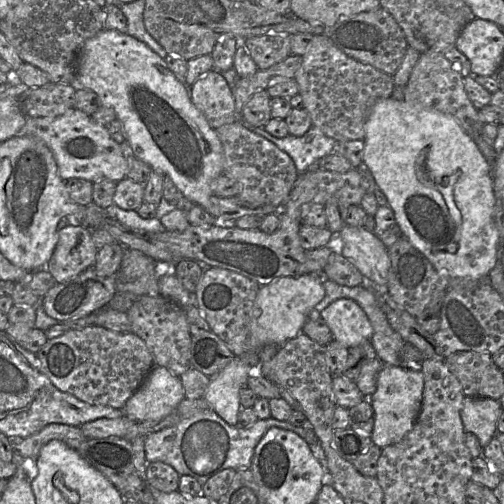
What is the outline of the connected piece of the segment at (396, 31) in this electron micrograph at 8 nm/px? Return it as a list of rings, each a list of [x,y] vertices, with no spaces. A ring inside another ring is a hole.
[[[379,6],[368,12],[341,18],[332,26],[326,26],[323,35],[346,55],[393,76],[399,69],[408,48],[405,33],[393,16]]]

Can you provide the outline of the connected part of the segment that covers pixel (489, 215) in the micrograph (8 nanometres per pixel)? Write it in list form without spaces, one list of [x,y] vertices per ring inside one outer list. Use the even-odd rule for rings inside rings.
[[[393,97],[381,99],[371,108],[365,122],[365,147],[363,163],[372,174],[376,184],[380,187],[388,200],[388,206],[393,210],[395,219],[410,243],[422,252],[434,267],[450,279],[484,280],[488,279],[490,271],[498,260],[499,230],[495,221],[495,193],[493,189],[492,165],[480,151],[471,136],[461,127],[456,119],[438,110],[414,106],[404,100]]]

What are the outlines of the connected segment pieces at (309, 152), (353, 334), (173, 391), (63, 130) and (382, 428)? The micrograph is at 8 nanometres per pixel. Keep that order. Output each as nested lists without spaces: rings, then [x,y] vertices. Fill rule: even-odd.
[[[238,115],[238,119],[248,129],[271,141],[279,149],[286,152],[294,161],[299,174],[314,168],[318,160],[332,154],[337,149],[338,141],[325,135],[315,125],[312,125],[303,136],[296,137],[289,134],[284,138],[277,138],[266,132],[263,127],[255,127],[245,123],[240,115]]]
[[[338,299],[326,307],[320,316],[332,332],[333,340],[347,348],[370,340],[372,325],[363,309],[352,299]]]
[[[155,365],[122,410],[134,422],[160,420],[172,413],[184,398],[180,377]]]
[[[76,108],[55,117],[28,117],[25,125],[18,132],[18,136],[28,136],[43,142],[53,153],[58,166],[58,174],[64,181],[81,178],[93,183],[101,181],[119,182],[127,178],[127,159],[124,155],[124,147],[111,138],[106,125],[99,124],[92,116]]]
[[[385,366],[378,374],[377,387],[369,401],[374,410],[371,440],[385,448],[401,441],[413,428],[419,415],[424,389],[424,376],[418,369],[402,366]]]

